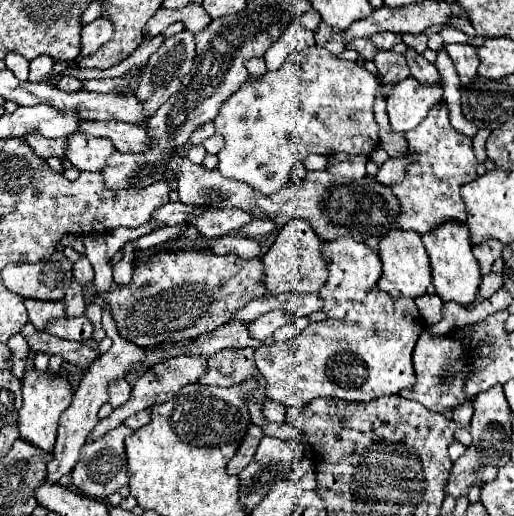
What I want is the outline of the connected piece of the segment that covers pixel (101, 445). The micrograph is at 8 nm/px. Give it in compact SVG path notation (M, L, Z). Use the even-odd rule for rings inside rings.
M122 424L122 426L106 432L100 440L96 440L92 444L84 444L82 452L80 452L80 460L78 460L76 468L72 470L72 484L80 492L84 492L84 494L88 494L92 498L100 498L100 500L104 500L106 496L110 496L118 488L126 486L128 480L130 480L130 474L128 474L128 468L126 468L128 458L126 458L124 440L130 434L134 434L134 430Z

